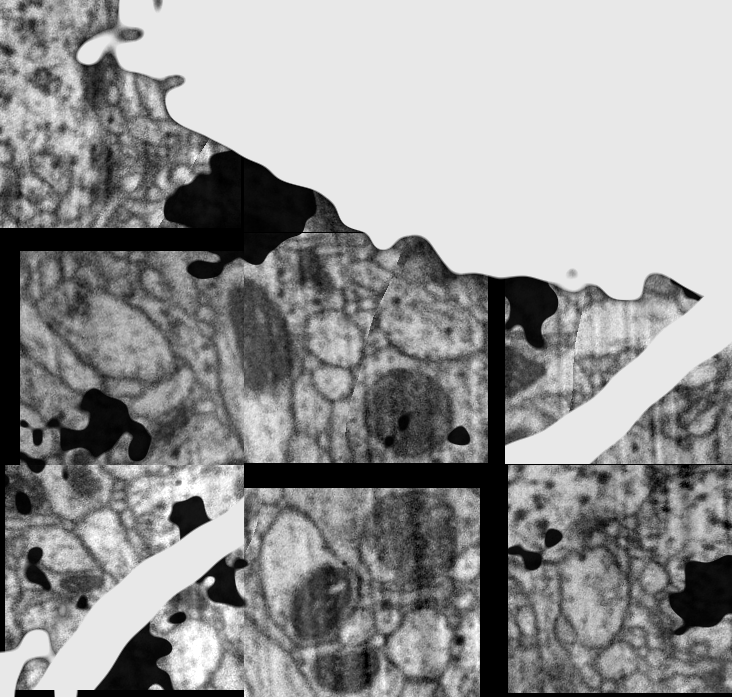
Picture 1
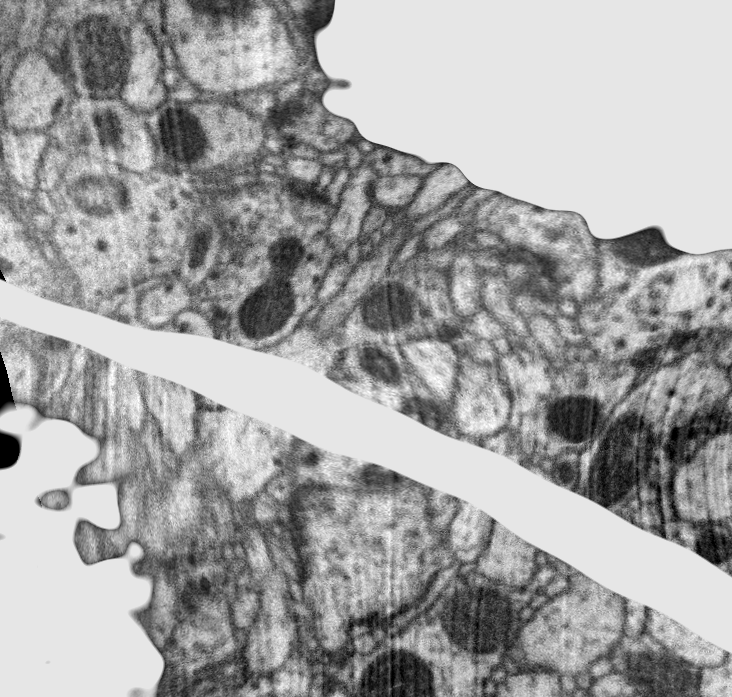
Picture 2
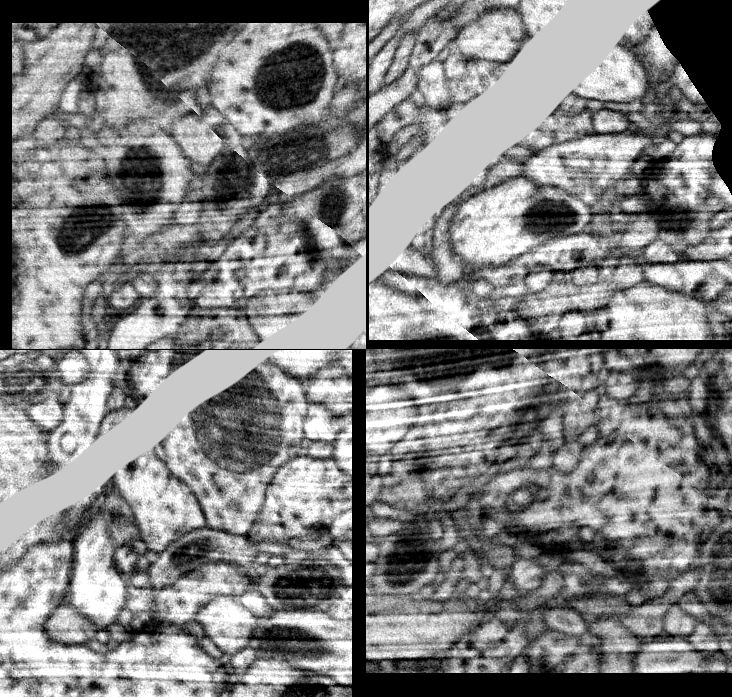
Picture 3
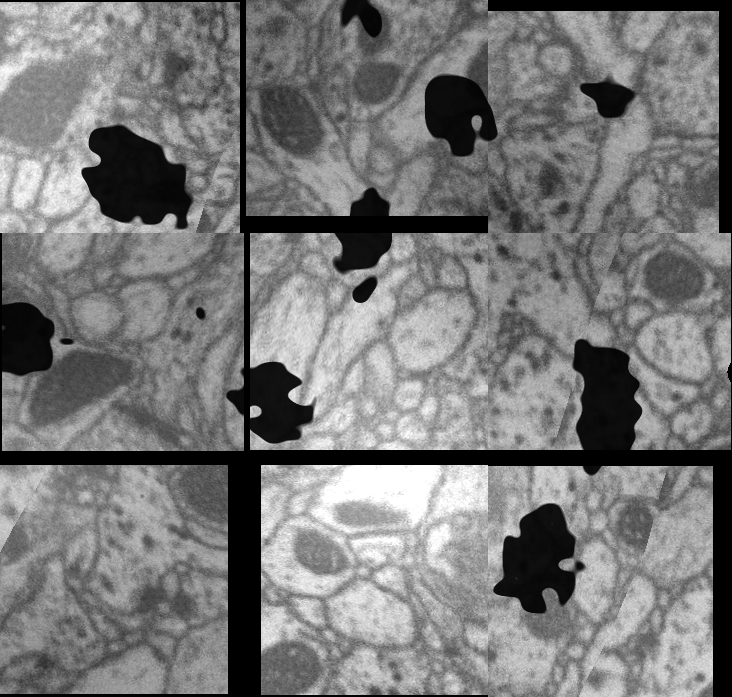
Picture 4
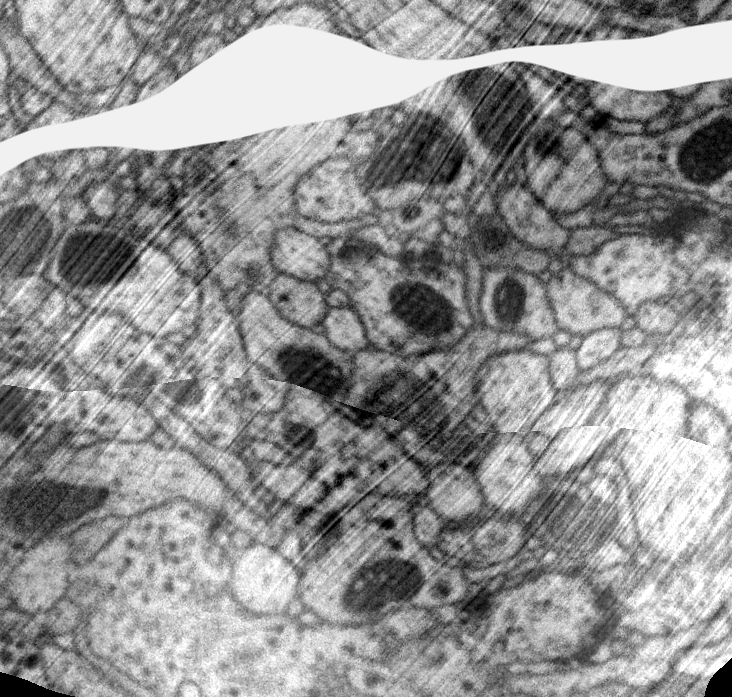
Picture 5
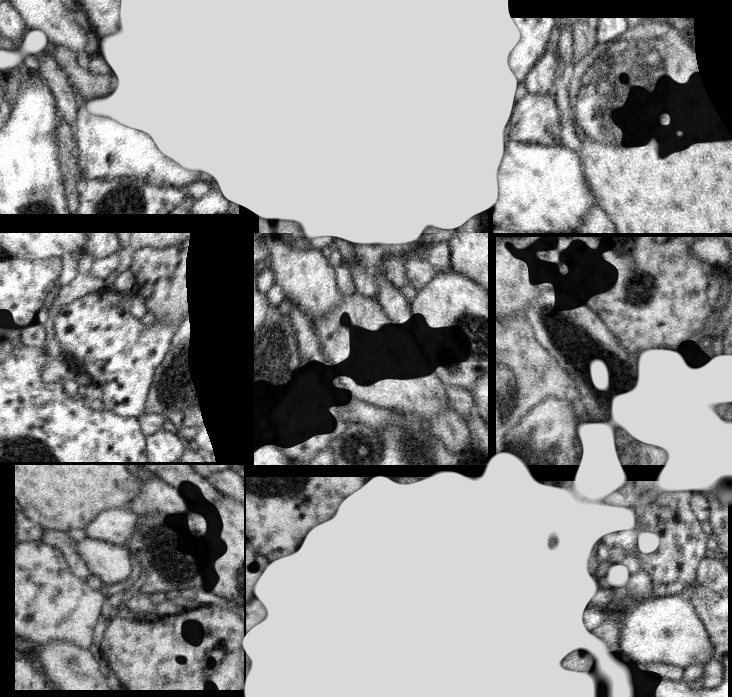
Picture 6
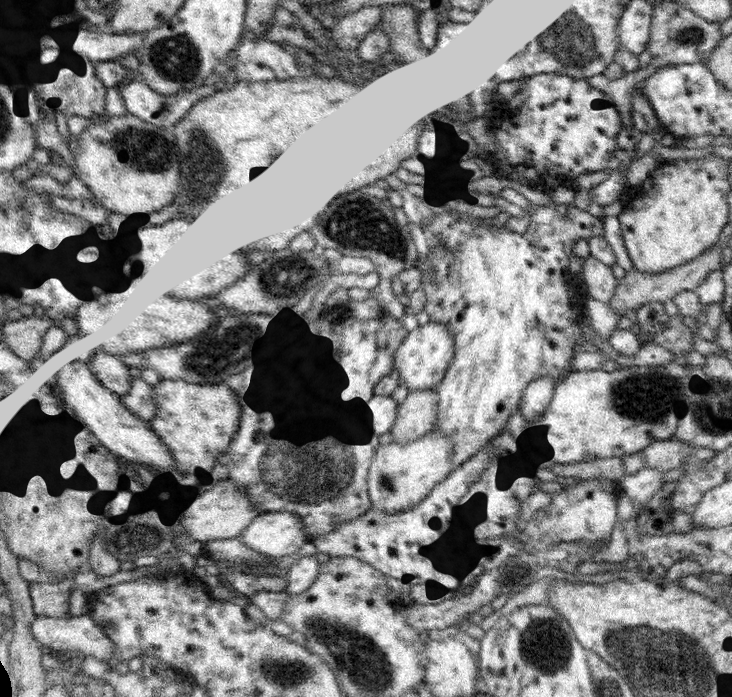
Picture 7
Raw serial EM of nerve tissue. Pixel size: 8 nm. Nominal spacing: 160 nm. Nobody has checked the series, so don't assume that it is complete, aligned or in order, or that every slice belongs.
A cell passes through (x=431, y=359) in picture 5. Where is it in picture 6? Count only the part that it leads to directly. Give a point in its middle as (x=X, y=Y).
(x=165, y=658)

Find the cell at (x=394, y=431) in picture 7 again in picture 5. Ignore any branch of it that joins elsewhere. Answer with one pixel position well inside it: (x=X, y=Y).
(x=298, y=298)

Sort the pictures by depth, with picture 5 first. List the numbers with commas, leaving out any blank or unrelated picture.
5, 7, 3, 1, 4, 6, 2

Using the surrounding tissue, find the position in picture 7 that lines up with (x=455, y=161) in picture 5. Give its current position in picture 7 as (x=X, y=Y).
(x=319, y=225)

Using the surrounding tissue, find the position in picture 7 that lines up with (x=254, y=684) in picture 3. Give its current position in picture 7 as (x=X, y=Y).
(x=120, y=194)

